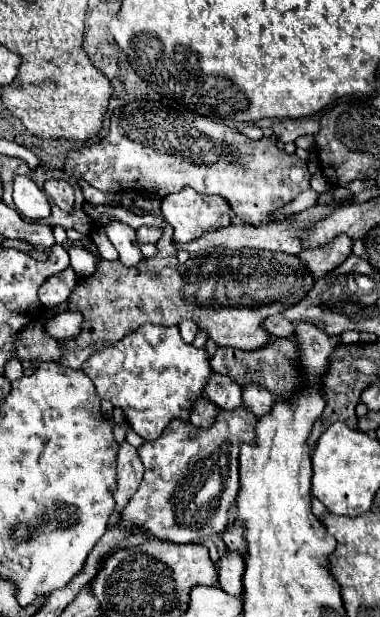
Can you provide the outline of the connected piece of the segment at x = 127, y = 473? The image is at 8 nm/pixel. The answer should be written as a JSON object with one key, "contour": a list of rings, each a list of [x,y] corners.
{"contour":[[[122,442],[118,450],[118,490],[114,492],[116,510],[110,518],[110,526],[118,524],[120,510],[128,504],[128,498],[138,490],[142,482],[142,474],[144,474],[144,466],[140,462],[138,450],[128,442]]]}

